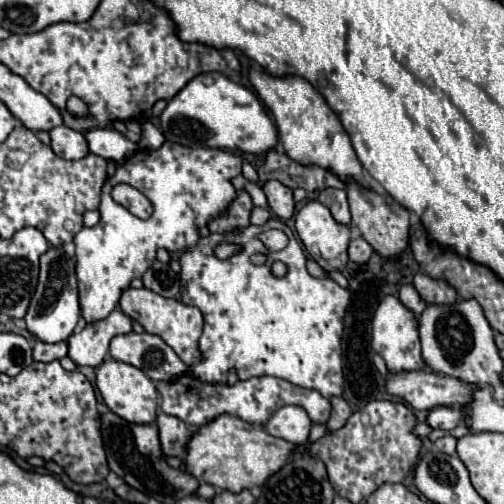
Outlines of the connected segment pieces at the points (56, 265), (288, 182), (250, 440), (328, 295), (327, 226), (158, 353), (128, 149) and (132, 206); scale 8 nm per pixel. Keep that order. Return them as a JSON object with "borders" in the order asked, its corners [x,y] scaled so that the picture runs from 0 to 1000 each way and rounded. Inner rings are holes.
{"borders":[[[[101,490],[81,506],[81,542],[69,585],[58,601],[50,641],[54,657],[85,681],[121,681],[133,677],[161,633],[157,593],[153,593],[153,554],[149,554],[149,518],[133,510],[113,490]]],[[[550,300],[530,304],[526,323],[522,331],[510,335],[510,343],[514,343],[514,359],[510,359],[514,371],[534,355],[550,355],[573,375],[597,371],[597,375],[609,375],[609,383],[641,379],[653,371],[685,375],[685,363],[657,339],[645,339],[633,331],[601,331],[581,315],[573,315],[565,304],[550,304]]],[[[438,823],[423,839],[395,847],[383,871],[371,883],[371,931],[395,954],[419,958],[442,974],[478,978],[482,970],[518,966],[526,954],[573,919],[573,911],[589,899],[593,883],[581,883],[565,871],[550,871],[518,843],[486,839],[462,823]]],[[[538,431],[534,442],[510,450],[494,446],[478,454],[474,462],[415,462],[411,470],[399,470],[387,490],[371,494],[359,514],[359,601],[383,605],[403,621],[407,649],[403,665],[395,673],[395,700],[399,716],[375,728],[375,740],[403,756],[403,760],[450,760],[450,740],[458,732],[470,736],[474,752],[498,752],[498,748],[518,748],[518,744],[538,744],[565,752],[589,768],[605,772],[625,772],[633,776],[645,792],[657,788],[677,788],[685,768],[681,744],[681,688],[677,688],[677,669],[681,669],[681,633],[685,617],[696,601],[696,581],[692,573],[673,569],[657,554],[629,554],[617,550],[605,534],[605,502],[577,462],[577,454],[550,431]],[[534,454],[558,454],[573,470],[573,486],[562,498],[538,502],[518,478],[514,462],[534,458]],[[438,474],[478,474],[482,478],[482,502],[438,518],[423,506],[427,482]],[[502,506],[526,506],[530,518],[522,526],[506,526],[498,518]],[[542,518],[562,518],[573,530],[573,542],[562,554],[546,554],[538,546],[538,522]]],[[[613,399],[585,427],[585,454],[609,506],[645,538],[677,538],[688,526],[692,450],[665,442],[653,415],[633,399]]],[[[256,661],[232,665],[216,692],[220,712],[280,732],[300,756],[347,756],[367,744],[371,724],[312,665]]],[[[185,256],[169,268],[169,276],[177,284],[177,300],[204,312],[204,315],[244,319],[256,308],[264,308],[268,300],[276,300],[276,288],[236,260]]],[[[232,367],[224,375],[224,395],[232,403],[240,403],[244,411],[252,411],[264,427],[280,431],[280,435],[292,435],[300,431],[300,403],[292,399],[292,391],[284,383],[276,383],[272,375],[264,375],[260,367]]]]}

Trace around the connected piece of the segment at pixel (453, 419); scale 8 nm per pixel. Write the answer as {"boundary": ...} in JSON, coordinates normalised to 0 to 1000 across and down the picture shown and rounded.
{"boundary":[[[863,808],[847,823],[847,843],[855,851],[883,851],[895,855],[915,839],[915,815],[899,808]]]}

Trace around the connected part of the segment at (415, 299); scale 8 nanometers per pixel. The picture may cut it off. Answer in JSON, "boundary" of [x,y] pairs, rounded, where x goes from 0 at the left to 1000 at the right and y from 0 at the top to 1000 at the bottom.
{"boundary":[[[800,565],[796,577],[792,577],[792,593],[796,593],[796,601],[800,601],[812,617],[823,621],[823,629],[831,629],[831,625],[843,617],[843,609],[847,609],[843,597],[827,585],[827,577],[823,577],[819,565]]]}

